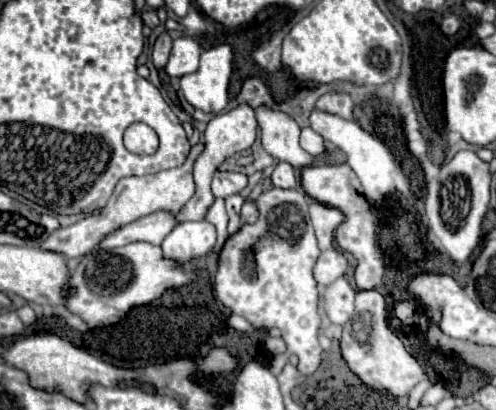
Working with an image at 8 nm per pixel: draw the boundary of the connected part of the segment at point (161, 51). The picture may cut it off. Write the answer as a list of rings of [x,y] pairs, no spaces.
[[[162,32],[162,34],[156,38],[154,48],[152,48],[152,58],[154,58],[156,68],[164,68],[164,66],[166,66],[170,48],[172,48],[172,38],[168,36],[168,32]]]

